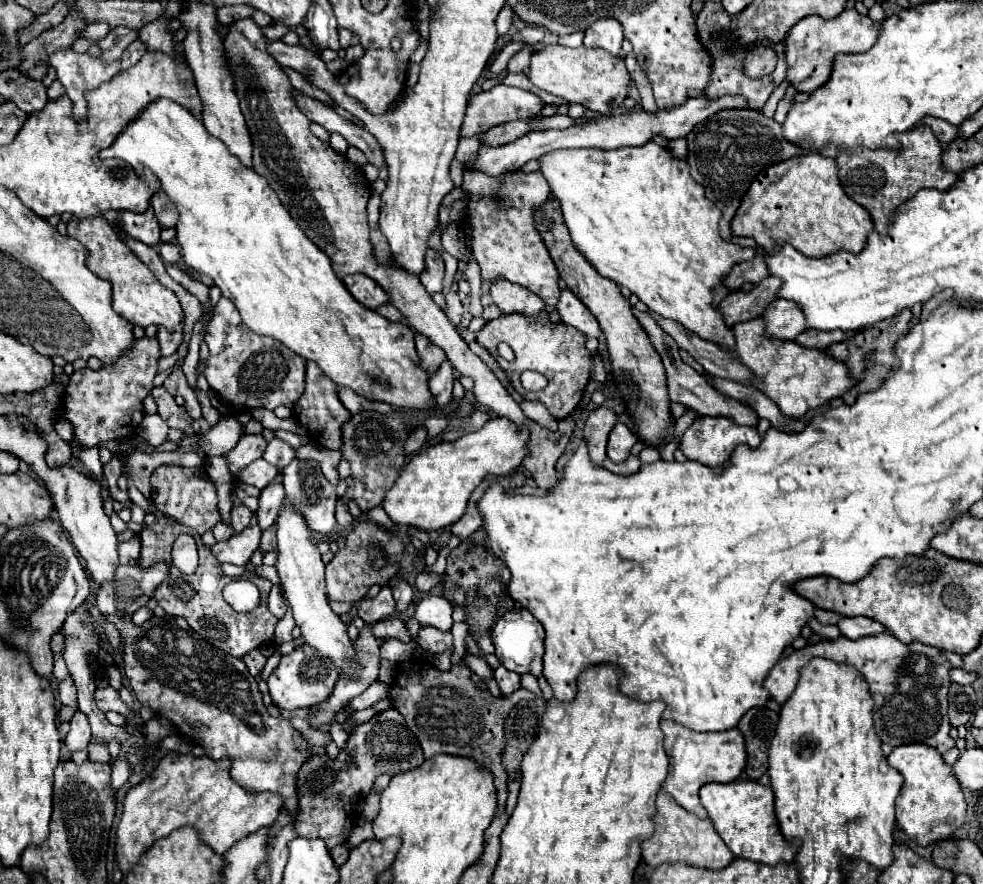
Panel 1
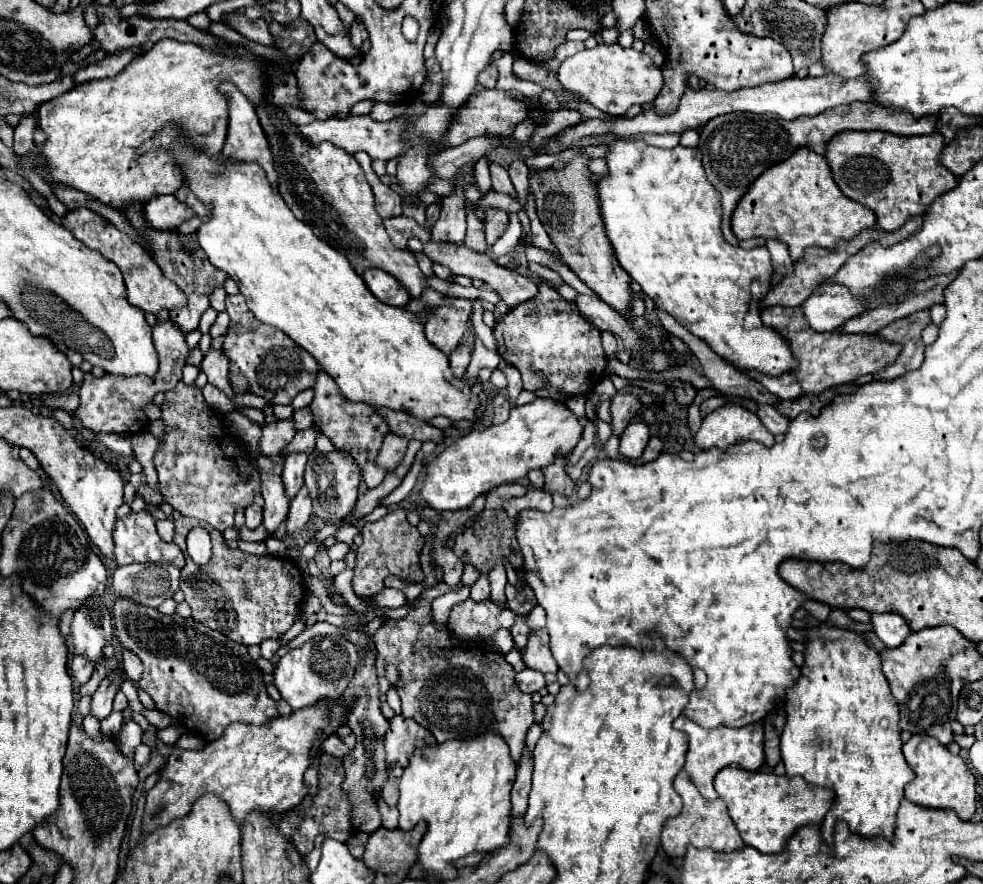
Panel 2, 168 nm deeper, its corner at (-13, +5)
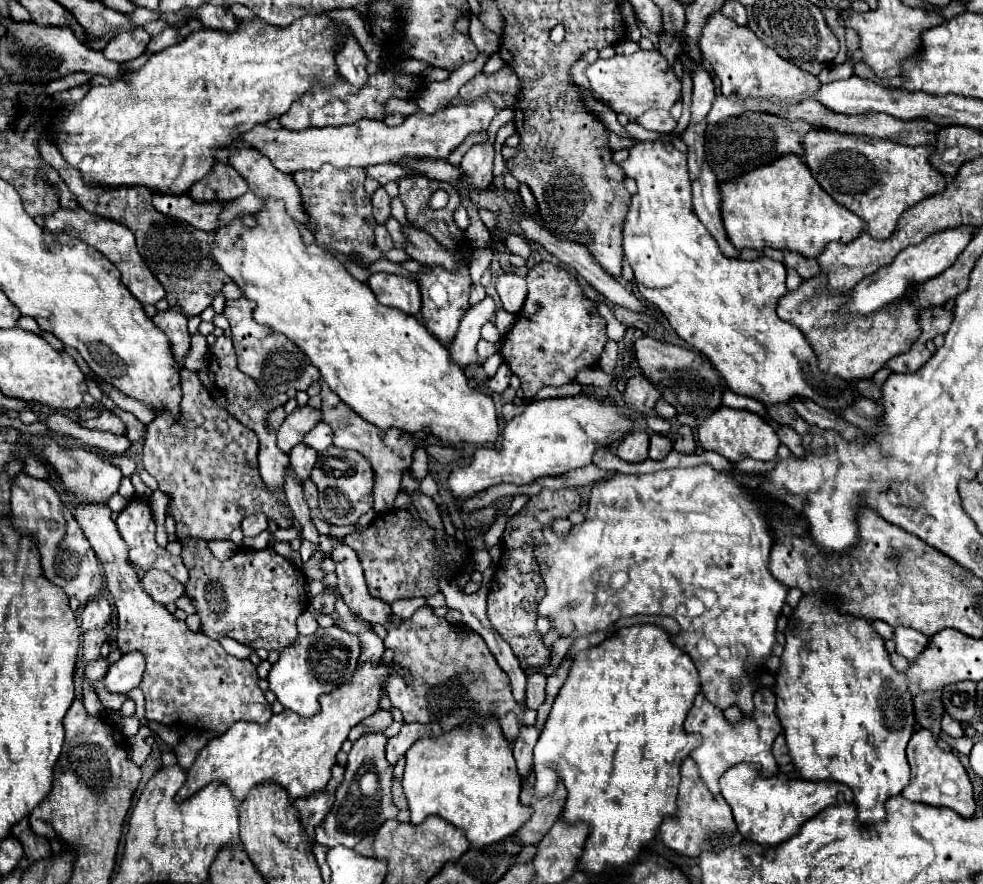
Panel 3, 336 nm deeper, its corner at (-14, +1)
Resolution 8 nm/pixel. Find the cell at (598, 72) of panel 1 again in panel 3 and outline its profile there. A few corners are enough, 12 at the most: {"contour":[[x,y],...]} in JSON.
{"contour":[[657,51],[597,59],[591,89],[637,119],[681,101]]}

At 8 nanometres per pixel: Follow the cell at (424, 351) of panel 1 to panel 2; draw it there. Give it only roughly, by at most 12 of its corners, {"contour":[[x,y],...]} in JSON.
{"contour":[[472,301],[434,307],[426,339],[450,355],[466,331]]}

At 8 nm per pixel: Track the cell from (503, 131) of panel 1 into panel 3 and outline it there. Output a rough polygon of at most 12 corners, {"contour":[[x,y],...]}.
{"contour":[[395,163],[371,165],[367,177],[387,185],[389,181],[409,177],[411,173]]}

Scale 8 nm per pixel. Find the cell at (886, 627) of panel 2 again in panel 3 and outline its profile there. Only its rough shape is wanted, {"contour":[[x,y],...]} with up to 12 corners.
{"contour":[[895,629],[897,653],[917,659],[931,639],[921,631]]}

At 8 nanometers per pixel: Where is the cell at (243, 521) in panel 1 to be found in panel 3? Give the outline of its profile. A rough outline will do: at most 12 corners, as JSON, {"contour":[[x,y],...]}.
{"contour":[[263,513],[249,515],[241,525],[245,537],[267,531]]}

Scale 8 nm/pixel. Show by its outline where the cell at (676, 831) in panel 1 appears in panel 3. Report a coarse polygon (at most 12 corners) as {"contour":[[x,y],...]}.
{"contour":[[695,761],[681,763],[677,813],[659,835],[697,857],[739,845],[731,807],[707,791]]}

